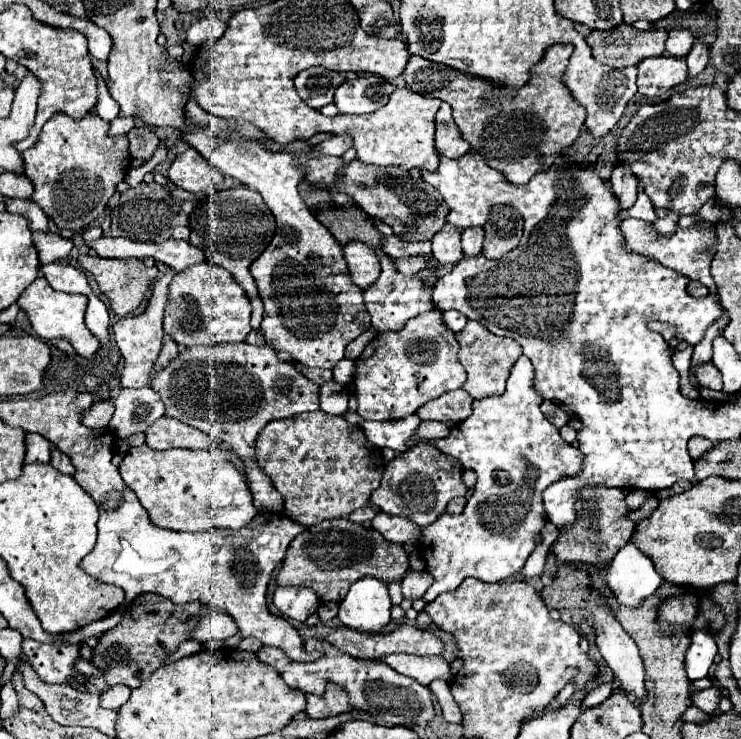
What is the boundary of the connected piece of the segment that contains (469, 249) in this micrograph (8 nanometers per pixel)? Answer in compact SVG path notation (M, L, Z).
M470 227L462 231L462 251L466 257L474 257L482 253L482 239L484 231L482 227Z

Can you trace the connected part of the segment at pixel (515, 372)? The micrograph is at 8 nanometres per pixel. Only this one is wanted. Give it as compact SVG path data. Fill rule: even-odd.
M520 357L510 371L506 393L474 401L472 407L474 411L466 421L456 423L446 439L432 441L432 445L436 445L442 453L458 459L464 469L476 471L478 483L474 495L466 503L464 513L460 515L444 513L438 517L434 525L422 529L422 537L416 549L420 557L426 559L426 571L432 577L436 577L436 581L422 595L426 603L434 601L444 591L454 591L466 577L474 577L484 583L498 583L500 579L512 577L524 567L528 555L534 551L536 537L540 535L540 529L546 523L542 491L554 481L562 479L564 475L574 475L584 459L580 449L566 443L560 437L558 429L544 417L544 413L540 411L542 401L544 399L534 389L532 363L528 357Z

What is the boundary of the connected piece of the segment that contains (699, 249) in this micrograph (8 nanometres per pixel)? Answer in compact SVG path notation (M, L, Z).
M624 219L620 223L622 235L624 235L624 247L630 253L638 253L644 255L648 259L658 261L660 265L674 269L676 273L688 277L690 281L700 281L704 287L708 287L708 291L716 293L716 283L712 281L710 275L710 261L714 255L710 255L710 251L704 251L704 247L716 247L716 231L712 229L702 229L702 227L688 227L688 229L678 229L672 235L660 235L658 231L654 231L654 225L642 219Z

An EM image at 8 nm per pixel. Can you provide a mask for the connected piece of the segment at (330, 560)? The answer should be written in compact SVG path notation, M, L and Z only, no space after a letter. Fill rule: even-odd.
M330 519L306 527L290 543L276 581L282 587L310 587L318 595L320 603L340 603L350 585L358 579L376 577L388 585L392 581L402 581L408 567L408 553L404 547L384 541L376 529L352 523L348 519Z

